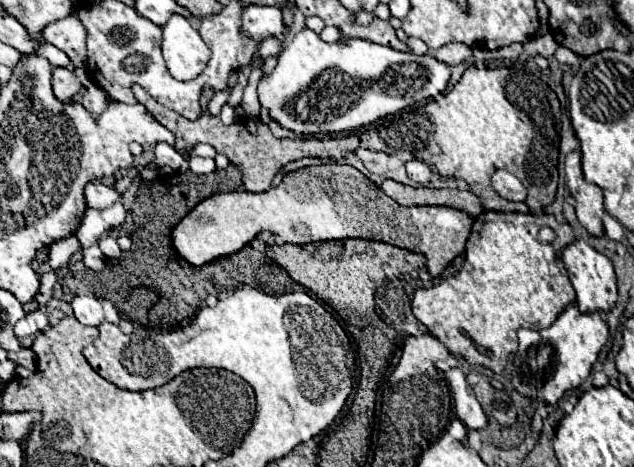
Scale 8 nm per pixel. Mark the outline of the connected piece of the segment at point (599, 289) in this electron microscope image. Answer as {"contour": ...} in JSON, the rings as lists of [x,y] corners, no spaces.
{"contour":[[[574,241],[568,245],[562,253],[564,267],[568,271],[568,277],[572,281],[572,287],[576,291],[576,305],[580,313],[594,313],[594,311],[610,311],[616,303],[618,297],[618,287],[616,287],[616,273],[610,263],[610,259],[596,249],[592,249],[584,241]]]}

